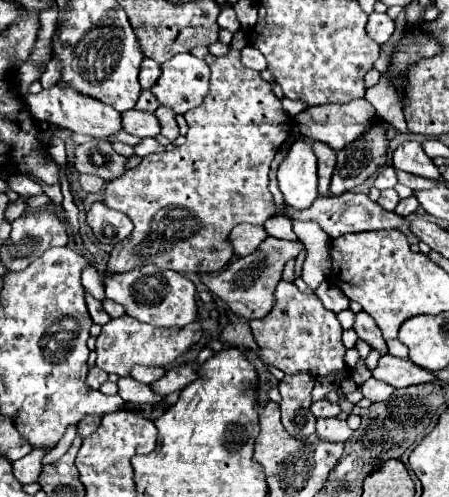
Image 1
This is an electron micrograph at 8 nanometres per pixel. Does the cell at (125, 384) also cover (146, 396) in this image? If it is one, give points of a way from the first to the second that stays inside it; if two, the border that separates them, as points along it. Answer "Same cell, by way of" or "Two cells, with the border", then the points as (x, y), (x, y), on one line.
Same cell, by way of (135, 395)

